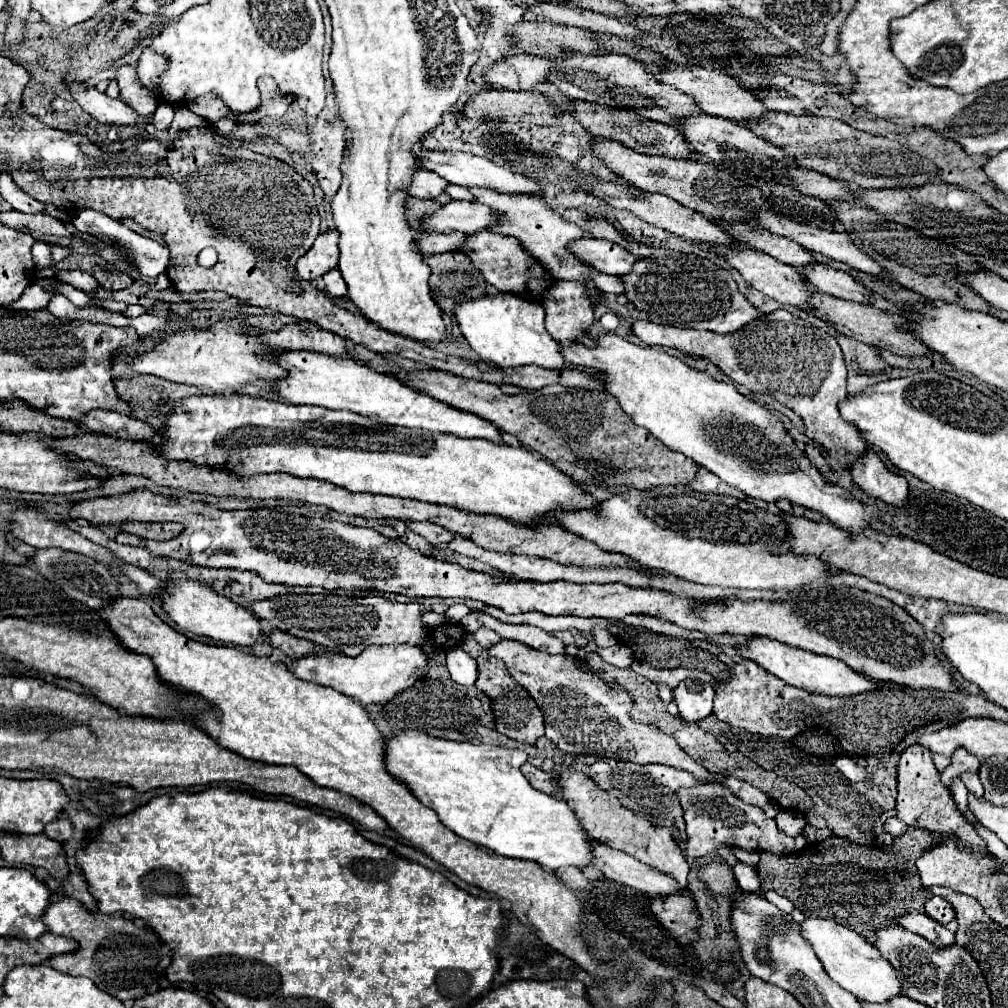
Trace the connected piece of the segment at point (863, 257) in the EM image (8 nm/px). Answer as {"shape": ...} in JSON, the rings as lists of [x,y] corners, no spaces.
{"shape":[[[772,211],[760,213],[760,217],[756,217],[756,221],[758,221],[758,225],[760,225],[762,229],[766,229],[766,231],[770,231],[770,233],[776,233],[776,235],[782,235],[782,237],[788,237],[788,239],[796,241],[798,245],[802,245],[802,247],[808,249],[808,251],[818,251],[818,253],[822,253],[822,255],[826,255],[826,257],[832,257],[834,261],[842,261],[842,263],[846,263],[846,265],[850,265],[850,267],[854,267],[854,269],[858,269],[858,271],[864,271],[864,273],[868,273],[868,275],[878,275],[878,277],[888,279],[888,277],[886,277],[886,271],[884,271],[874,259],[870,259],[870,257],[868,257],[866,253],[862,253],[856,245],[850,243],[848,233],[824,231],[824,229],[818,229],[818,227],[810,227],[810,225],[804,225],[804,223],[796,223],[796,221],[792,221],[792,219],[786,219],[786,217],[782,217],[782,215],[776,215],[776,213],[772,213]]]}

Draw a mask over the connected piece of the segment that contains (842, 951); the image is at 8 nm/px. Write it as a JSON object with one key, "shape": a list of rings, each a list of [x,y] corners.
{"shape":[[[808,917],[800,925],[800,935],[812,945],[828,977],[836,981],[842,989],[850,991],[856,999],[864,999],[870,1003],[884,1003],[890,997],[900,995],[900,981],[896,977],[896,971],[886,959],[880,957],[880,951],[872,943],[868,943],[862,935],[836,923],[834,919],[820,919],[820,917]]]}

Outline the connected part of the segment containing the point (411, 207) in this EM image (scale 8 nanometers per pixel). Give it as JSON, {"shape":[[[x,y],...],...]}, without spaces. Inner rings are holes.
{"shape":[[[408,197],[406,201],[406,219],[410,223],[412,229],[420,229],[420,223],[426,215],[434,213],[436,209],[440,209],[442,205],[434,199],[416,199],[416,197]]]}

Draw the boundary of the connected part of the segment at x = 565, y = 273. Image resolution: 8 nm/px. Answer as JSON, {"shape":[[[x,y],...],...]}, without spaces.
{"shape":[[[468,187],[468,191],[474,195],[474,201],[488,205],[492,209],[492,213],[500,217],[500,221],[496,225],[490,225],[488,231],[516,237],[524,245],[524,249],[532,257],[536,257],[536,261],[540,261],[540,265],[544,265],[544,269],[548,269],[548,273],[552,273],[554,279],[568,279],[568,281],[572,279],[572,281],[580,281],[580,283],[588,281],[586,275],[594,269],[590,265],[580,263],[566,249],[570,241],[574,241],[578,237],[588,237],[588,233],[584,233],[574,223],[564,221],[556,213],[552,213],[552,209],[548,209],[546,203],[538,197],[530,197],[526,193],[520,193],[520,195],[518,193],[496,193],[494,189],[476,189],[476,187]]]}

